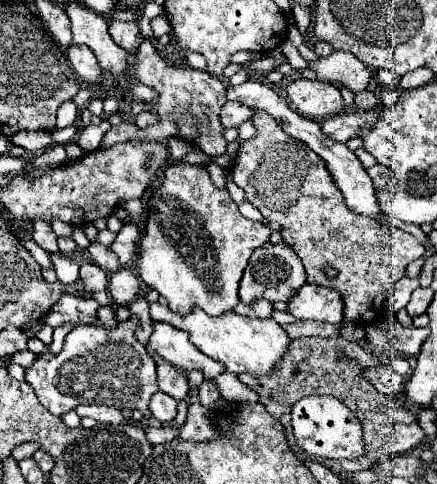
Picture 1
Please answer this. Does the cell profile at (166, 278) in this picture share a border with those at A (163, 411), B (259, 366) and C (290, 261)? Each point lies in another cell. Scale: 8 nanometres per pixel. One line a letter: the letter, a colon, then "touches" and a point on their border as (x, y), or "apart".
A: apart
B: touches (200, 308)
C: touches (244, 269)

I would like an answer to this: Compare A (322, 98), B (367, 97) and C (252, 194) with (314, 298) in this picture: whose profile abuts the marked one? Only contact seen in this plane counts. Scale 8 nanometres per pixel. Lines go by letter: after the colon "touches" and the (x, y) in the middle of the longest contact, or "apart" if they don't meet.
A: apart
B: apart
C: touches (336, 290)

